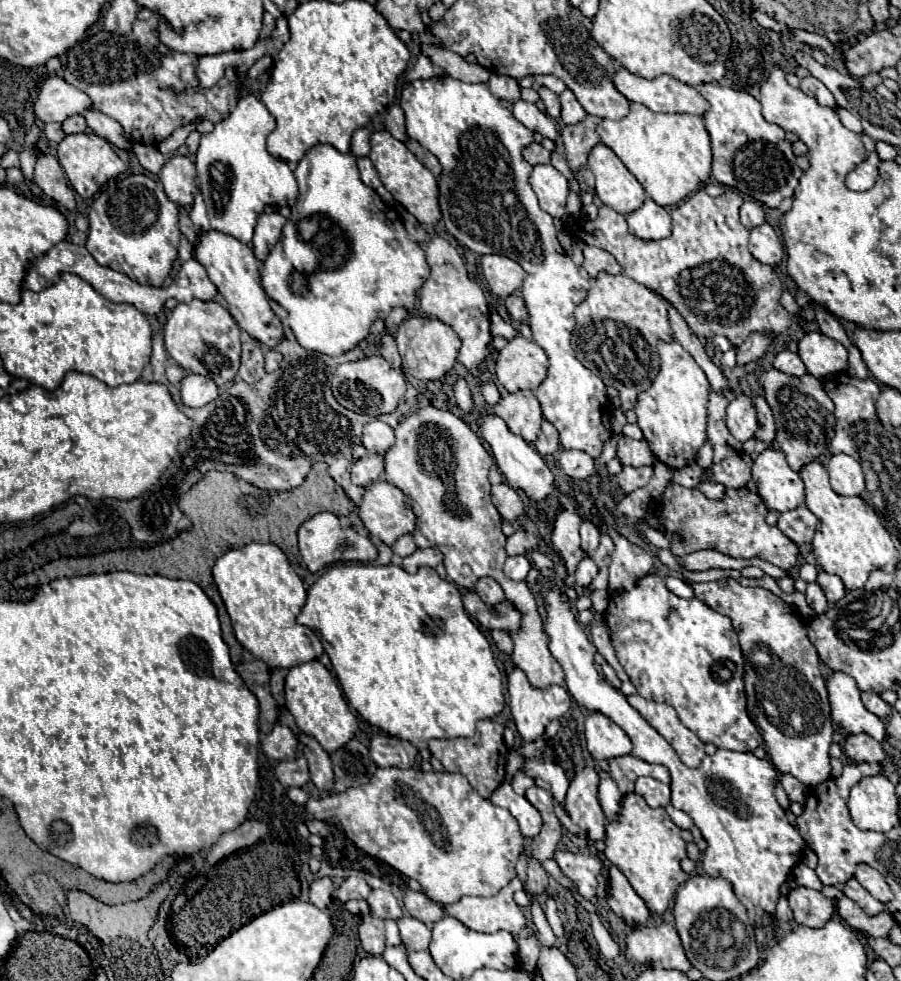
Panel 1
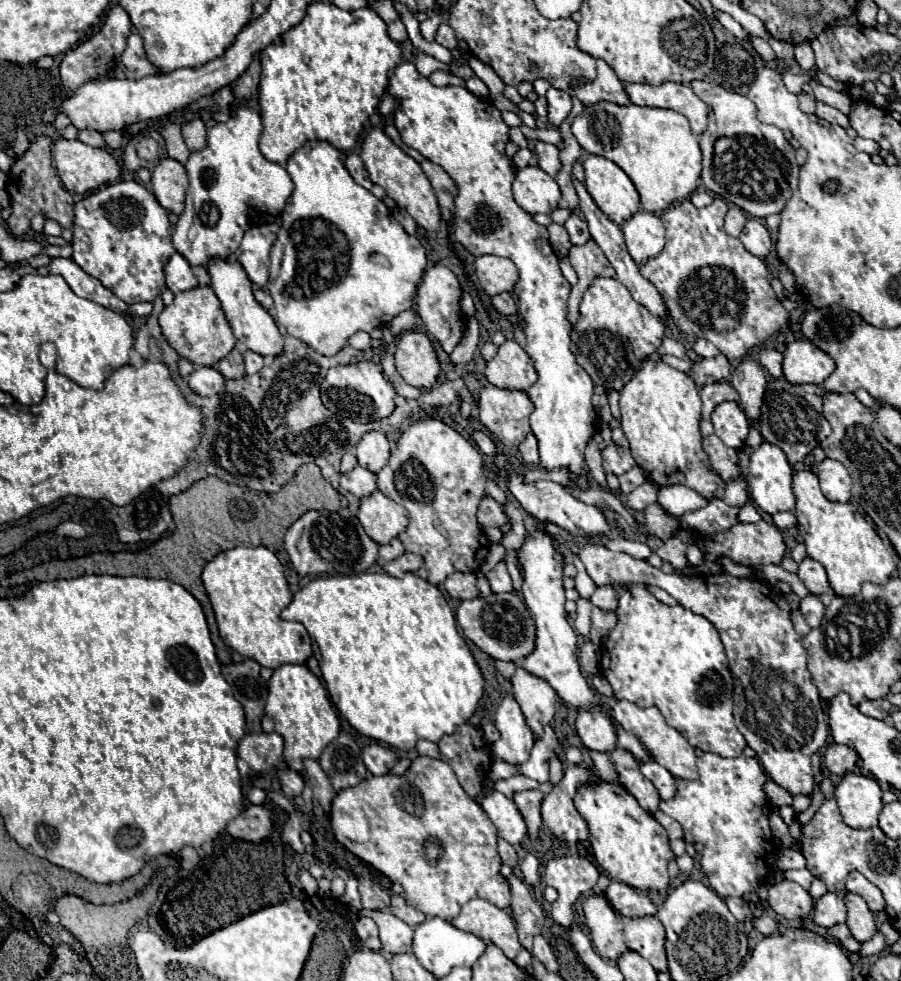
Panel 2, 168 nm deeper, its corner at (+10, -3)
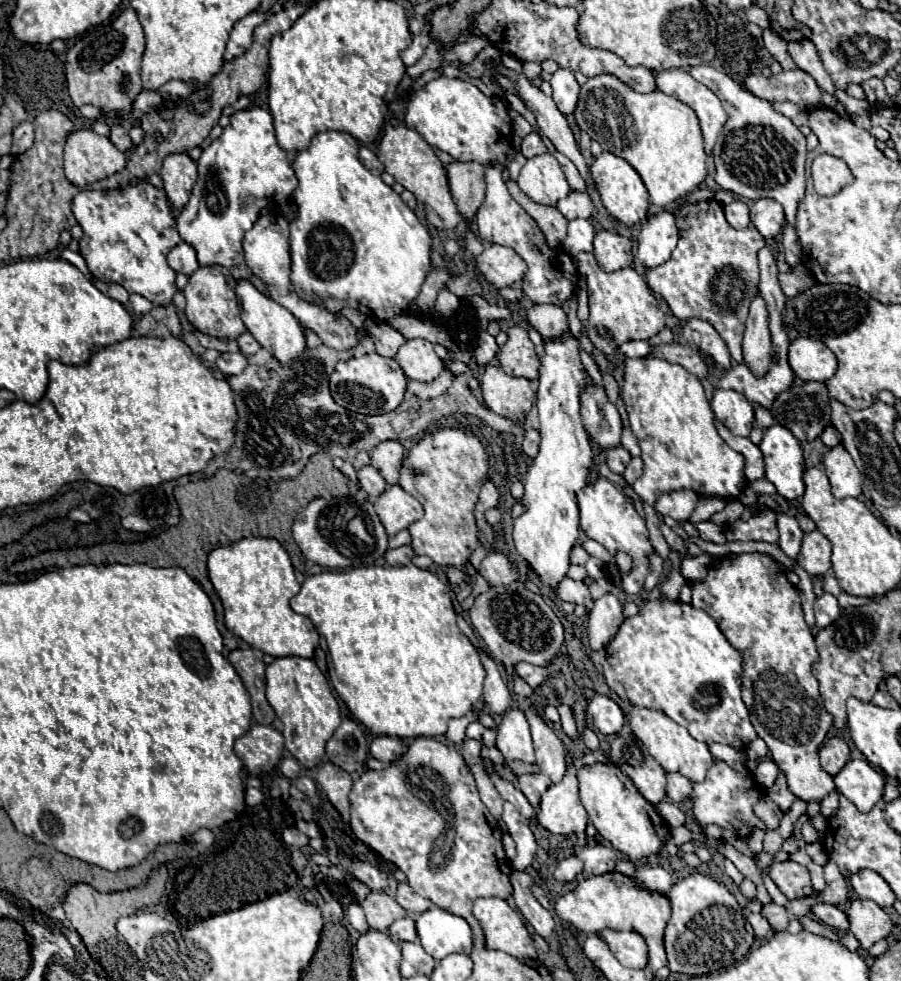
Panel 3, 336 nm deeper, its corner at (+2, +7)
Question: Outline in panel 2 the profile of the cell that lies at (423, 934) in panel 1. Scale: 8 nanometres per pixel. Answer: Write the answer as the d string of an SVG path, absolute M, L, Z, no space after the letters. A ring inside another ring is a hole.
M363 910L363 916L369 916L379 926L379 938L383 944L383 952L387 954L403 954L413 950L413 928L403 920L393 916L391 912L369 912Z

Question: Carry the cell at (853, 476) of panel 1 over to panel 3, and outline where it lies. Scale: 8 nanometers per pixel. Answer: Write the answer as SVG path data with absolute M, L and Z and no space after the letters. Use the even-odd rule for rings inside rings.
M841 444L829 450L823 464L835 498L857 498L861 494L861 474Z

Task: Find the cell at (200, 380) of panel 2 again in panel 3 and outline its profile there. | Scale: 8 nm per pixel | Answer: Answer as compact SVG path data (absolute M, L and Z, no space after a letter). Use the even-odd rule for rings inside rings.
M229 352L229 354L221 354L215 362L215 368L223 374L223 376L233 376L233 374L241 374L247 368L249 360L243 352Z

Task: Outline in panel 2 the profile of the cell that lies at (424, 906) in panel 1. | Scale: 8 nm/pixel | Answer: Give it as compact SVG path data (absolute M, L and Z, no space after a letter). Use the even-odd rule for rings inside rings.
M397 894L391 896L391 912L393 912L399 920L403 920L405 924L409 924L411 928L415 928L417 924L421 924L421 922L427 918L421 910L417 910L415 906L411 906L405 898L401 898L401 896L397 896Z

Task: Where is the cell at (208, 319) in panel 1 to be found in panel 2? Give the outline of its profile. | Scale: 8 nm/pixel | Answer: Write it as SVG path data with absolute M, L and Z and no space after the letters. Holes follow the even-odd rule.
M197 286L189 292L177 294L173 304L165 306L163 312L159 314L159 326L169 346L181 358L189 360L195 366L215 366L233 350L237 342L229 328L229 322L225 320L219 298L211 292L209 286Z

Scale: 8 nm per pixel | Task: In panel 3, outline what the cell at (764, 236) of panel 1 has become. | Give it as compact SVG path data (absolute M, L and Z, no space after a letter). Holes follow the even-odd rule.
M759 198L751 204L751 222L765 240L773 240L785 226L783 208L773 198Z

